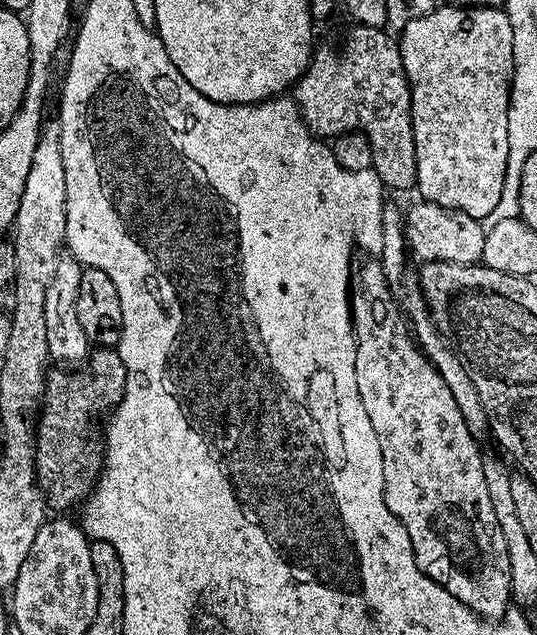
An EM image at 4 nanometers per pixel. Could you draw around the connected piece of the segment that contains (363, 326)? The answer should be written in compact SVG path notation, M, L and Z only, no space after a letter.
M367 259L363 266L354 270L349 282L349 300L351 302L351 326L355 332L355 370L357 371L357 391L361 391L361 403L365 403L365 411L369 414L369 423L373 423L373 431L377 431L377 439L381 443L381 455L383 456L383 494L389 511L409 531L411 546L415 552L417 567L429 579L433 579L453 599L465 603L484 619L498 619L507 612L512 604L511 596L511 572L509 571L509 551L505 543L505 535L501 535L501 527L497 523L497 515L493 511L493 503L489 499L489 487L485 487L485 471L483 470L484 454L479 453L480 442L469 431L465 419L461 415L461 407L457 407L457 399L449 391L445 379L435 370L434 365L428 360L423 350L416 344L414 336L409 332L408 322L400 302L393 294L393 286L385 279L385 271L380 267L378 260Z

